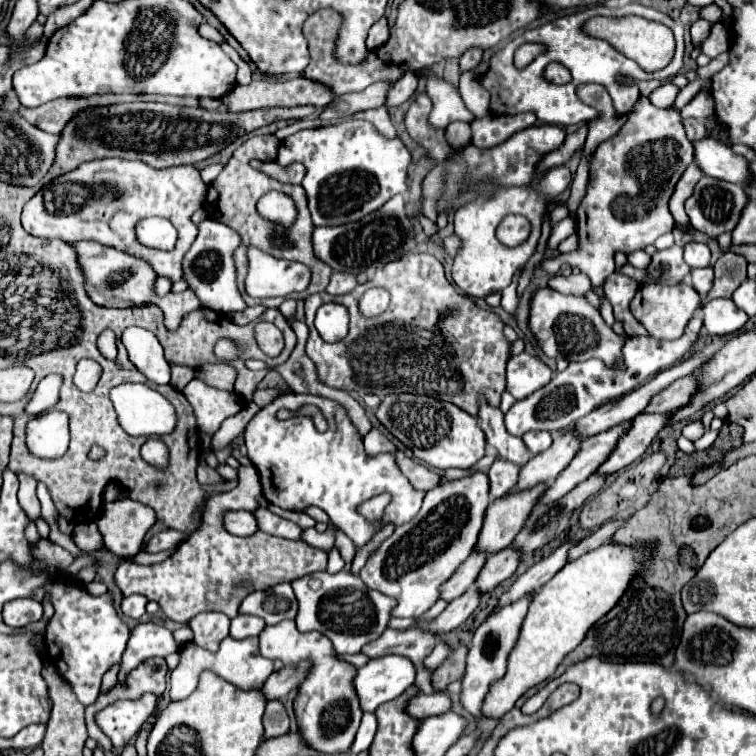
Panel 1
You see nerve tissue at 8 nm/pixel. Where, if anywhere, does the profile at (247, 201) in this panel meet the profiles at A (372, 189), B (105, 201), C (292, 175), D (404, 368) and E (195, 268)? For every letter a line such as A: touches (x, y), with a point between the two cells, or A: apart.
A: touches (308, 205)
B: touches (204, 196)
C: touches (271, 176)
D: touches (314, 293)
E: touches (232, 254)

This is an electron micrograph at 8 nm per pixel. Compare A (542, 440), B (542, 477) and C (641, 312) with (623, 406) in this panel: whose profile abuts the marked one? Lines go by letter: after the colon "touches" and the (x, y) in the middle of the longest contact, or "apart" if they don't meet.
A: apart
B: touches (574, 434)
C: apart

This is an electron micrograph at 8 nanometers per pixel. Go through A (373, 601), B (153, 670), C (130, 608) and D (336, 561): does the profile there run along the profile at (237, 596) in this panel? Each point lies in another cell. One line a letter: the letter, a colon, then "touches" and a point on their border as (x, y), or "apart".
A: touches (308, 574)
B: apart
C: touches (138, 594)
D: touches (326, 560)

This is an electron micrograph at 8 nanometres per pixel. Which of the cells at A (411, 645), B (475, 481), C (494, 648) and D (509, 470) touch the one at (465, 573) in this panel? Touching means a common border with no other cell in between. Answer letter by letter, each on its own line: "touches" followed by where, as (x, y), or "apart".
A: apart
B: touches (453, 572)
C: apart
D: apart

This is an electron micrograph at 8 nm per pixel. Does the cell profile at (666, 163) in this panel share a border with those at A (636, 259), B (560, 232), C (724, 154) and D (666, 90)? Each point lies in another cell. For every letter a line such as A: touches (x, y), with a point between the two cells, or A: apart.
A: touches (635, 250)
B: touches (576, 224)
C: touches (693, 151)
D: touches (657, 106)

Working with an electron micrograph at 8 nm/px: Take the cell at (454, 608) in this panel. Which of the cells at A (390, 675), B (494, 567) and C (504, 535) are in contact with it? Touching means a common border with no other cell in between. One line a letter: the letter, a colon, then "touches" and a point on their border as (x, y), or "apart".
A: apart
B: touches (477, 589)
C: apart

